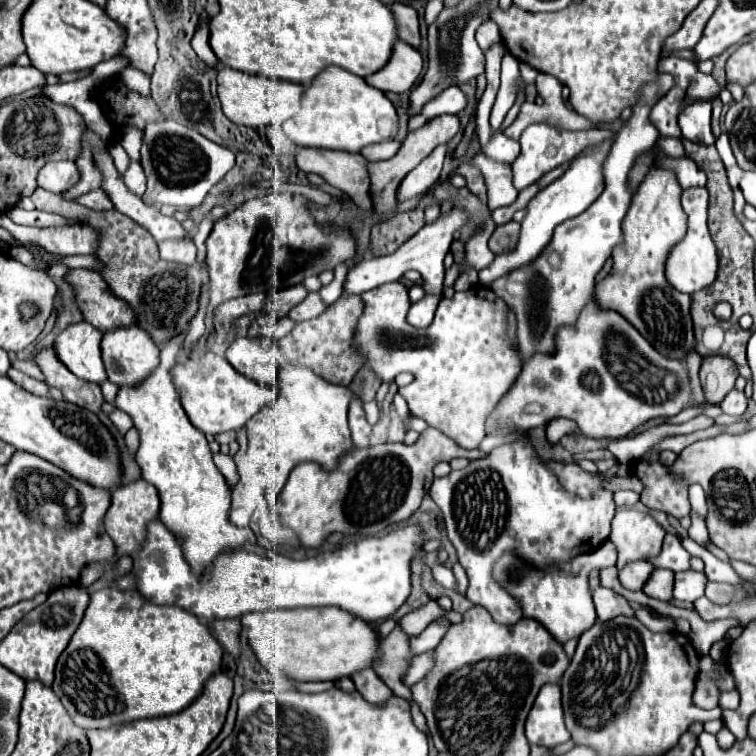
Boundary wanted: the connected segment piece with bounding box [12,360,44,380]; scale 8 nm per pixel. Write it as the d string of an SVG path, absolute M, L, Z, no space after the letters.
M14 360L12 362L12 366L14 368L18 368L20 372L24 372L24 374L28 374L28 376L32 376L32 378L38 378L38 380L44 380L44 376L42 376L42 372L40 372L40 368L34 364L34 362L22 362L22 360Z

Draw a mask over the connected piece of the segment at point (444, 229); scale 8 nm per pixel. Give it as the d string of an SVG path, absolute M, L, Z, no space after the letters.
M452 208L448 214L442 214L434 224L426 224L406 244L402 244L394 254L378 256L378 258L364 258L358 264L352 264L348 278L346 278L344 294L362 294L370 288L396 282L406 270L418 270L422 274L426 294L440 294L442 282L444 282L444 256L450 250L454 232L458 232L466 222L468 222L468 212L464 208Z

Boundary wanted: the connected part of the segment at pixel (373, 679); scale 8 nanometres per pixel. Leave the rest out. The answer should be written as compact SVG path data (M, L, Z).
M364 670L352 676L356 690L362 694L362 698L370 704L386 704L394 694L390 692L390 688L386 688L386 684L382 684L382 680L378 680L374 670Z

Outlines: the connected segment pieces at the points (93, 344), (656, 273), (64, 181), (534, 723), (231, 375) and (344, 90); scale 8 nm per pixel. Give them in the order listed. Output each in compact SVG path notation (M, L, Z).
M88 322L74 324L66 328L56 340L54 348L58 358L66 364L66 368L82 380L102 384L106 380L106 368L102 362L102 332L96 330Z
M654 146L654 162L648 176L638 186L630 212L622 222L624 244L612 252L612 272L606 280L596 284L596 302L602 308L620 312L656 350L666 358L684 360L694 350L694 330L690 316L690 296L678 292L666 280L666 260L670 250L686 236L686 212L680 206L682 186L674 172L658 166L658 158L664 154Z
M62 160L62 162L50 162L46 166L40 168L38 172L38 186L50 190L50 192L64 192L70 186L74 186L78 182L78 170L74 166L74 162L70 160Z
M544 684L526 720L526 738L532 744L554 748L570 740L570 732L564 724L562 694L558 684Z
M214 352L190 356L184 362L176 362L174 370L170 368L170 376L190 422L200 432L212 436L242 428L256 412L272 404L278 396L278 380L273 387L258 384L246 376L240 376L224 356L218 356Z
M326 68L306 88L300 112L284 122L286 136L302 148L326 148L360 152L368 144L394 140L398 134L398 114L392 102L364 78L342 68Z

